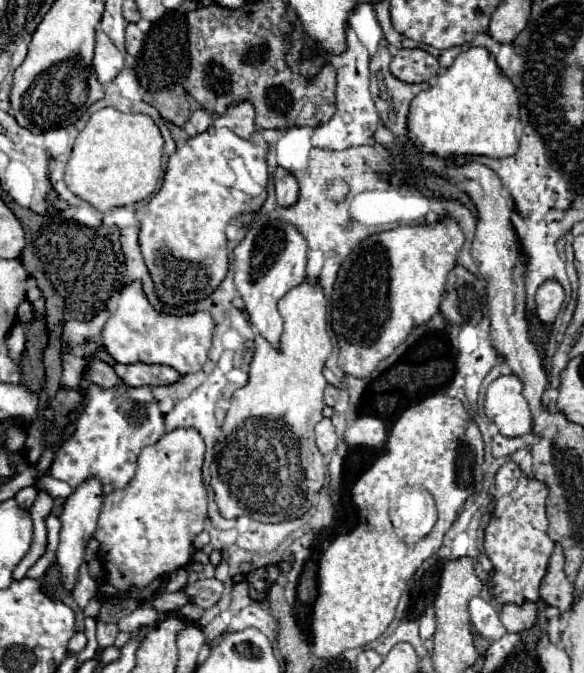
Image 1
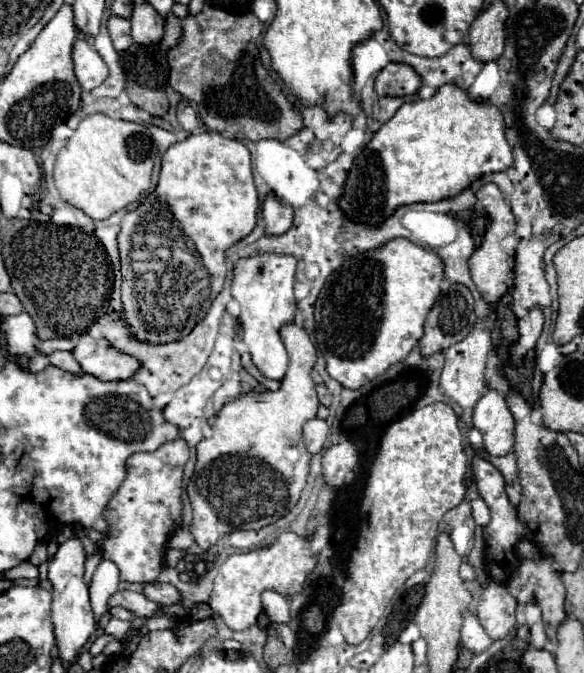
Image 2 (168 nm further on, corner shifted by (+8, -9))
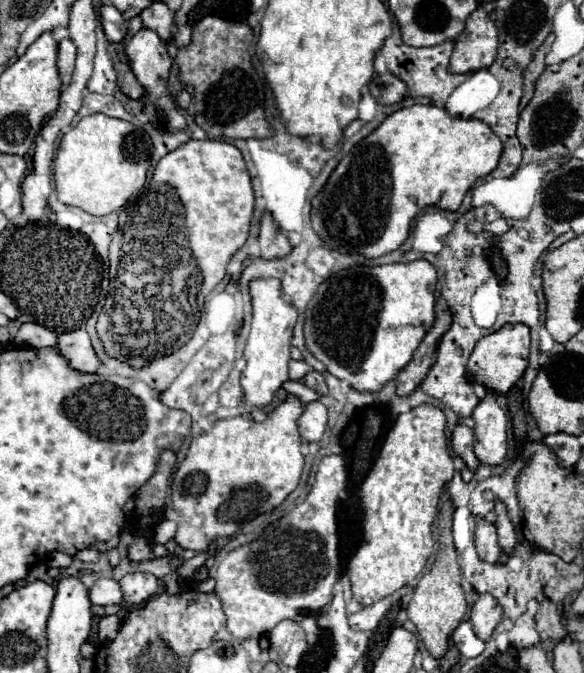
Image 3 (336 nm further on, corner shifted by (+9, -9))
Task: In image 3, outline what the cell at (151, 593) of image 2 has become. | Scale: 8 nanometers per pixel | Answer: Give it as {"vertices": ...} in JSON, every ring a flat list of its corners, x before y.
{"vertices":[[134,572,134,574,126,574,120,578,120,590,124,592,124,600,120,602,120,606,128,606,128,604,144,604,148,598,152,598,160,584,156,580,156,576,146,574,146,572]]}

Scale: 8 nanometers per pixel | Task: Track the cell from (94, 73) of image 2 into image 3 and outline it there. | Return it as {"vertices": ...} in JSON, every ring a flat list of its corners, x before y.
{"vertices":[[68,38,60,40,58,42,58,72,60,72,60,80,64,86,70,84,74,60,76,60,76,46,72,44,72,40]]}

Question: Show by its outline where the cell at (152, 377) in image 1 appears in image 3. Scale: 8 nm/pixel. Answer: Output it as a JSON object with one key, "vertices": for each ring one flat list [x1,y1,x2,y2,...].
{"vertices":[[72,330,58,336,58,352,68,360,72,368,78,372,96,372,100,360,94,354,90,344,90,336,86,330]]}

